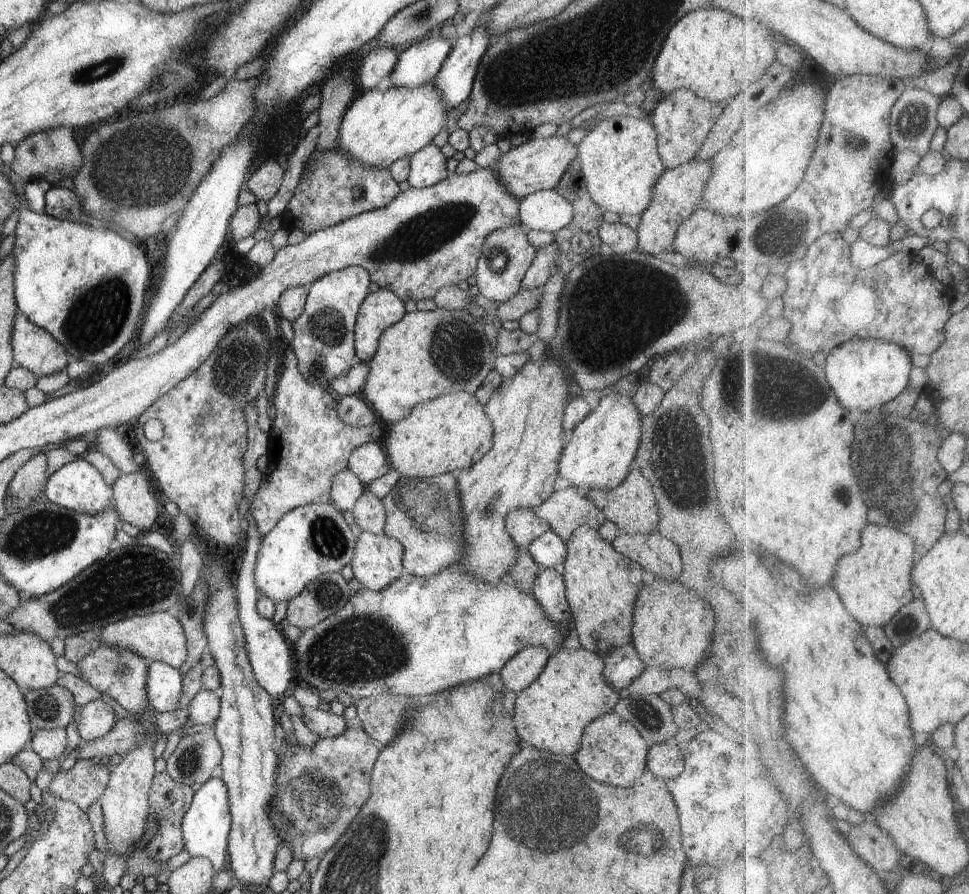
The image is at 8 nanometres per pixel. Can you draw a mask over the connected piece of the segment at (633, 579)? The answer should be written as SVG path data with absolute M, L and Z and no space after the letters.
M582 525L572 531L565 542L566 560L560 570L565 584L566 598L571 610L572 626L579 642L602 658L618 647L631 644L633 610L642 582L643 568L620 554L606 542L597 529Z

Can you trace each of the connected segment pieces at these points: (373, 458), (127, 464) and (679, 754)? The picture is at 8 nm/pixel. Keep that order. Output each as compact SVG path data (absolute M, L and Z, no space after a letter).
M380 442L363 444L350 455L348 468L360 479L363 485L368 486L377 478L384 476L390 469L388 457Z
M112 428L100 429L93 450L103 452L123 473L133 473L140 470L134 462L134 452L124 439L121 430Z
M665 742L650 745L645 764L646 770L665 780L678 778L685 767L683 751Z

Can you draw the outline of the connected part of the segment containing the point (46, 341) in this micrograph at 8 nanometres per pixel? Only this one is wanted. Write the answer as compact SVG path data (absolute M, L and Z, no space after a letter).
M20 312L13 322L11 347L16 364L40 377L65 370L72 360L49 332L32 324Z

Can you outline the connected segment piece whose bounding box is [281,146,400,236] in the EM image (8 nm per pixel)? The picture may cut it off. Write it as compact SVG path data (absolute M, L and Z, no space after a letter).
M337 146L332 151L314 152L306 164L294 197L288 201L285 211L281 214L282 228L288 232L300 228L308 236L363 212L382 208L394 200L398 193L400 186L387 169L358 165Z

